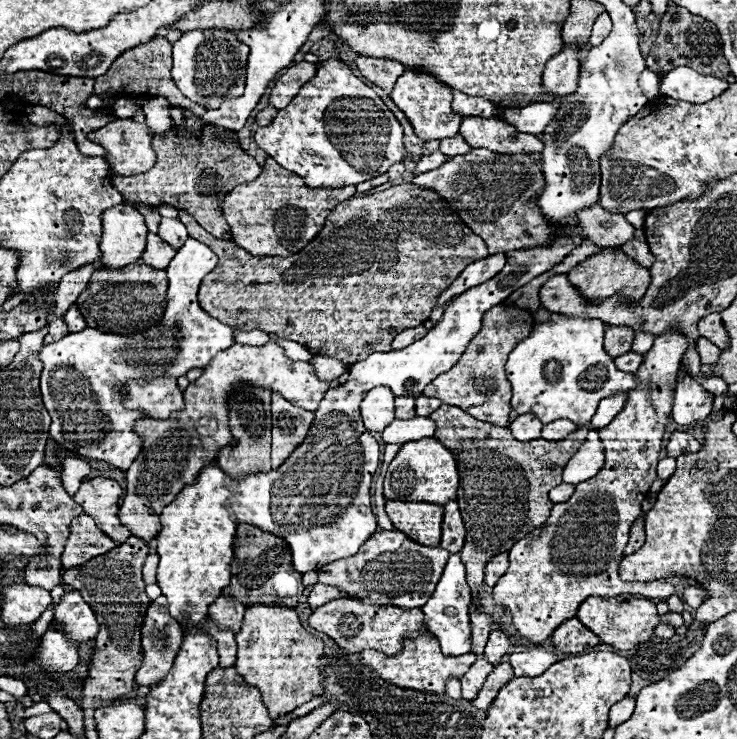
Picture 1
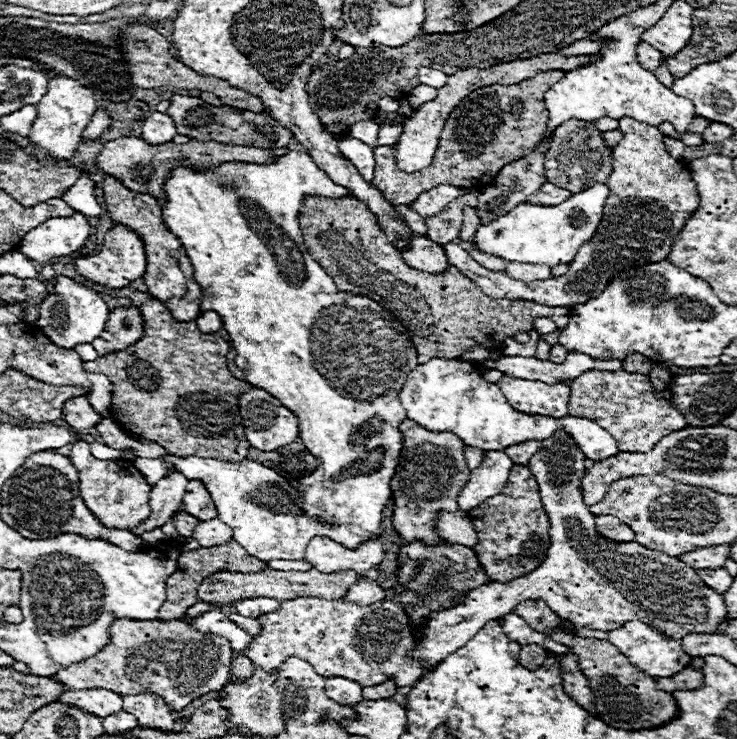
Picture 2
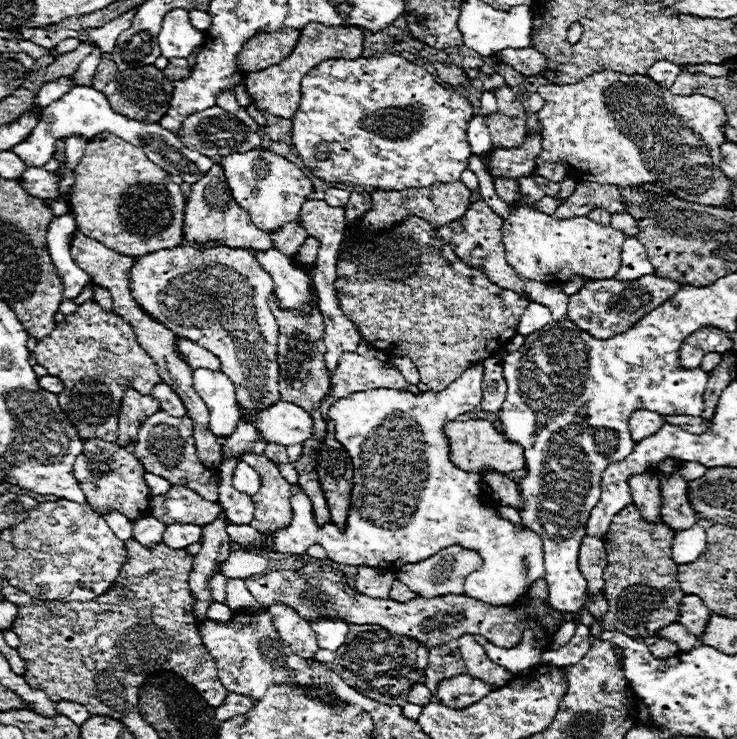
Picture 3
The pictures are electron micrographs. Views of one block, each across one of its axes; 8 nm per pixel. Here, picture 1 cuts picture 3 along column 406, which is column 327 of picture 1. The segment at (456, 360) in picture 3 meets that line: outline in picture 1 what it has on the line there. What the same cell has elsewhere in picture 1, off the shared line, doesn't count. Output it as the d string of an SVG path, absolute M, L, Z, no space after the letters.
M402 184L402 186L392 186L384 192L378 192L378 194L370 194L370 196L360 196L360 198L350 198L342 204L338 204L332 214L328 216L324 228L320 230L320 234L308 244L304 246L300 252L296 252L294 256L288 256L288 258L282 258L282 256L252 256L250 252L244 252L242 248L238 248L236 244L228 242L228 240L218 240L214 238L212 234L208 234L190 214L186 214L184 210L180 210L180 222L184 222L186 230L188 230L188 236L195 240L204 242L206 246L212 248L212 252L216 252L216 256L220 258L218 260L218 266L216 270L212 270L204 280L202 280L202 286L200 286L200 292L198 292L198 302L202 306L204 312L212 314L212 318L218 318L220 322L228 324L228 326L234 326L234 328L244 328L244 330L252 330L252 328L262 328L264 332L272 332L272 334L278 334L278 338L284 338L284 340L294 340L294 342L300 342L302 346L306 346L314 356L332 356L336 360L340 360L342 364L346 364L346 372L350 370L350 364L356 364L360 360L364 360L370 352L388 352L392 350L392 338L400 332L400 330L406 330L406 328L412 328L412 326L420 326L422 322L428 320L428 314L432 312L434 304L436 304L436 298L440 296L442 290L446 290L452 280L460 274L460 270L464 270L464 266L476 262L476 258L486 258L488 256L488 250L486 250L486 244L480 236L476 236L460 218L458 214L448 206L448 202L444 202L434 190L424 190L424 188L416 188L414 184Z

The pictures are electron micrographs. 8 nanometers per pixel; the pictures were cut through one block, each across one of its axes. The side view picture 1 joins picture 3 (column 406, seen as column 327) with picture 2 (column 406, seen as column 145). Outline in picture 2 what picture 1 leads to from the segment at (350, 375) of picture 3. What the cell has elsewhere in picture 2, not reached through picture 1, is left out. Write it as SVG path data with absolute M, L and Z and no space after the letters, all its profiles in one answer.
M408 418L400 424L400 432L404 434L404 452L400 454L396 474L390 482L394 496L392 526L404 540L436 544L442 540L434 528L438 510L458 510L458 494L468 482L470 470L464 458L466 444L460 442L456 434L430 432Z

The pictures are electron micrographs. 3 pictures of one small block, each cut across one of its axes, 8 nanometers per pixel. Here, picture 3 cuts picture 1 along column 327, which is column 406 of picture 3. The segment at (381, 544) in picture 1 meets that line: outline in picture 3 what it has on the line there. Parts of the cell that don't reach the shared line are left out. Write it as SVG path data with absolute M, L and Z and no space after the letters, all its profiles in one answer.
M450 546L448 550L440 550L440 554L434 554L426 562L402 566L400 570L396 570L396 578L422 598L434 598L440 594L464 594L466 576L470 572L480 570L480 566L482 566L482 558L476 552L464 550L460 546Z

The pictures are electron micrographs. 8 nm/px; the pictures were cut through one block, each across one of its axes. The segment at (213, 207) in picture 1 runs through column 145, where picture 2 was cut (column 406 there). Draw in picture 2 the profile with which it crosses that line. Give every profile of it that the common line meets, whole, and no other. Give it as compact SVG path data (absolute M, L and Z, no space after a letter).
M550 70L540 72L534 78L528 78L520 84L492 84L474 90L448 116L438 142L438 150L428 168L410 174L402 172L394 162L394 146L378 146L374 148L376 168L372 184L396 206L412 204L418 198L418 194L438 184L450 184L458 188L482 188L490 176L498 174L498 170L504 168L508 162L528 154L540 140L548 120L548 110L542 96L560 78L564 78L562 70Z

